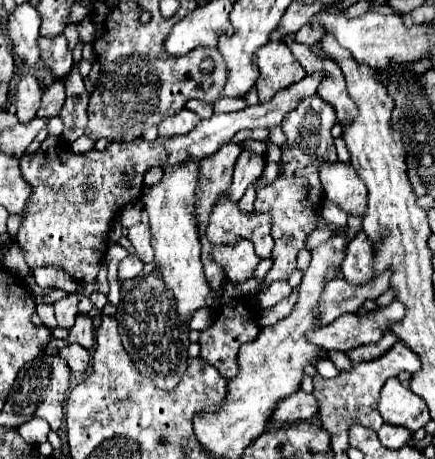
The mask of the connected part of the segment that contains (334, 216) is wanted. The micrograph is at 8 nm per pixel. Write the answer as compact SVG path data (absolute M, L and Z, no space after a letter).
M324 199L321 213L331 225L337 228L344 228L347 226L347 213L327 199Z

